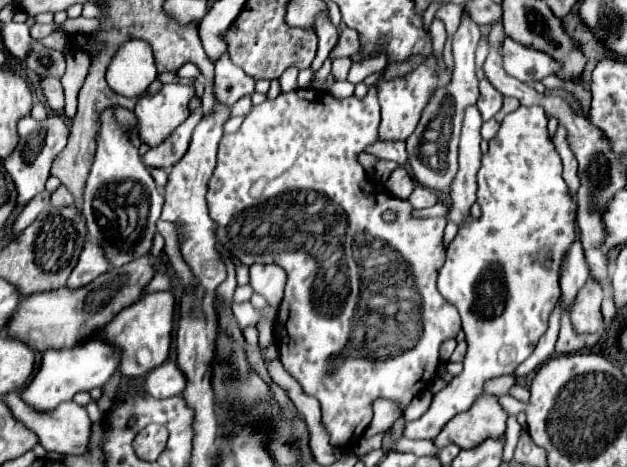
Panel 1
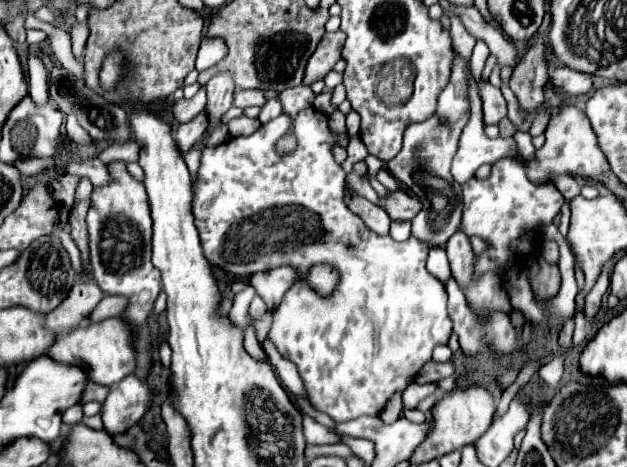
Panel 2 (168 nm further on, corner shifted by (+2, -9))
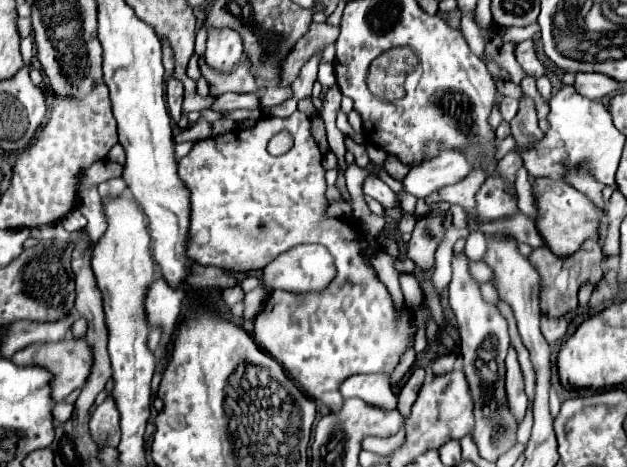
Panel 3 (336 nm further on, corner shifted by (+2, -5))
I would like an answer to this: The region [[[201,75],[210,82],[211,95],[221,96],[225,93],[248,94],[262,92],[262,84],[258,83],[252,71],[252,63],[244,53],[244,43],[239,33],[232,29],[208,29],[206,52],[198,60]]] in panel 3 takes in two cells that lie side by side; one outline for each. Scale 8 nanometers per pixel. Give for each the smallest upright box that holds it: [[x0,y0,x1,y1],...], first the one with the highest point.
[[204,29,245,73],[198,54,262,96]]

